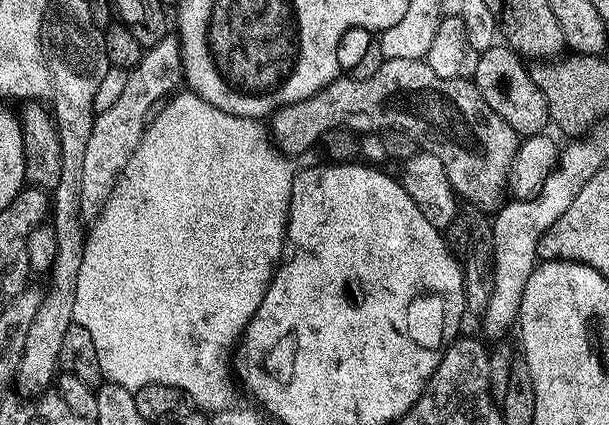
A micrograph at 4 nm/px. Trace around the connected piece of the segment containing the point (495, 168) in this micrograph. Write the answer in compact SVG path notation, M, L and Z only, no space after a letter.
M384 60L377 75L369 75L369 79L360 81L356 81L350 75L340 76L309 99L277 110L269 121L270 132L281 142L282 152L288 155L303 153L306 149L313 148L318 143L319 137L326 138L328 134L340 127L346 127L359 135L375 132L378 134L380 131L389 129L408 130L422 152L432 153L437 155L437 159L441 159L445 167L445 175L449 175L451 188L462 200L464 197L469 204L475 205L471 207L476 210L498 210L508 196L509 178L515 162L515 152L519 150L520 135L489 107L479 93L474 80L441 79L441 75L433 75L426 60Z

